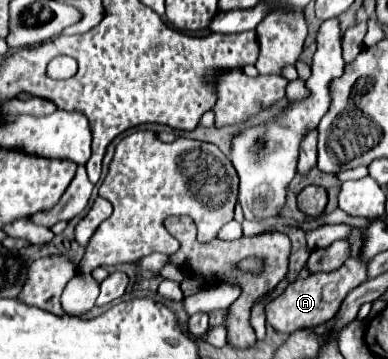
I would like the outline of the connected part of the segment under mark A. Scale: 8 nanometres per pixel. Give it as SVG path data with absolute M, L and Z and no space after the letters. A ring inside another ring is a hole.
M355 256L355 258L349 258L335 272L317 272L307 278L299 278L299 280L291 282L277 300L267 304L267 308L265 308L267 322L285 334L291 334L299 328L311 328L311 326L321 326L321 324L329 322L329 318L333 318L339 304L347 296L347 292L367 280L365 264L367 262L361 256Z

